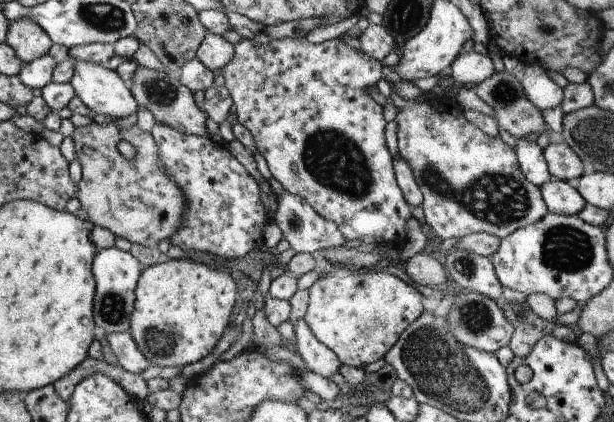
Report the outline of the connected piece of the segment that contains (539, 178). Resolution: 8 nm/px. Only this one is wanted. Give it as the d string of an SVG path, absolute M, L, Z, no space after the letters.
M522 137L515 146L518 166L530 182L540 186L552 180L543 148L540 148L537 141L531 142L528 137Z

